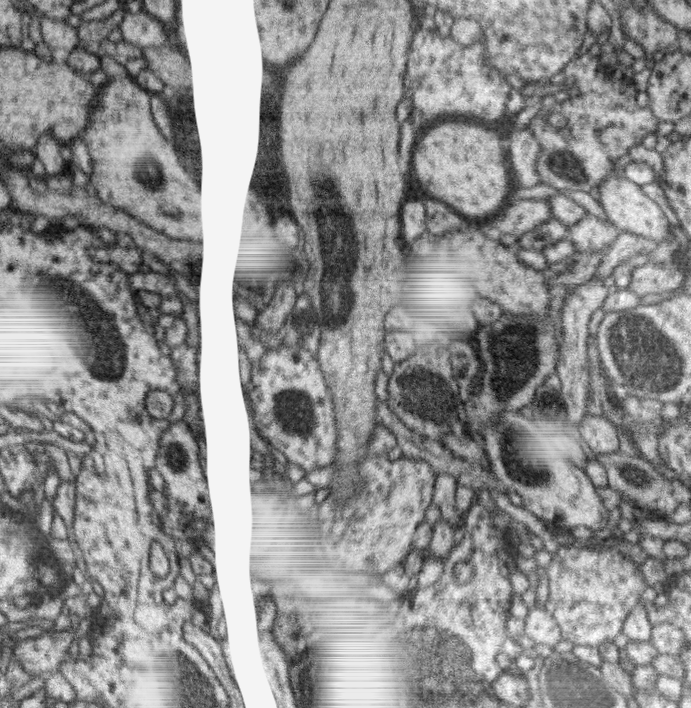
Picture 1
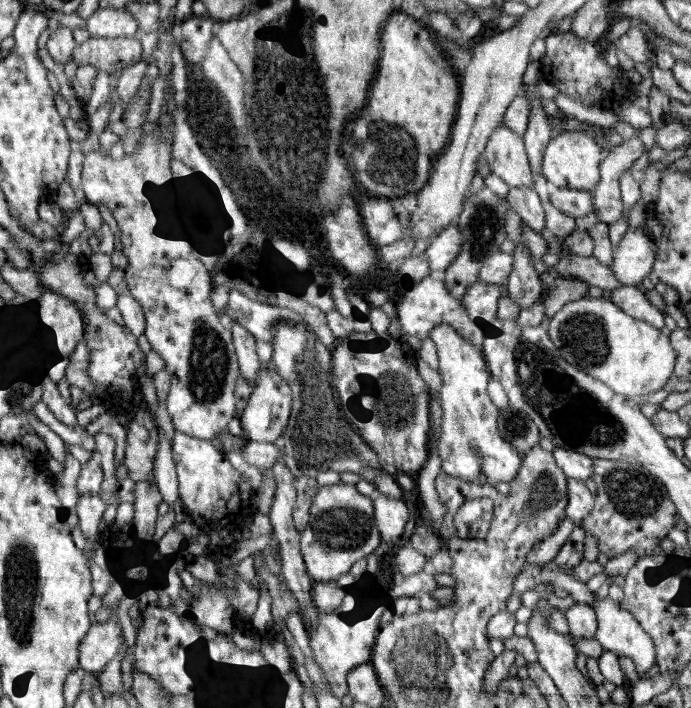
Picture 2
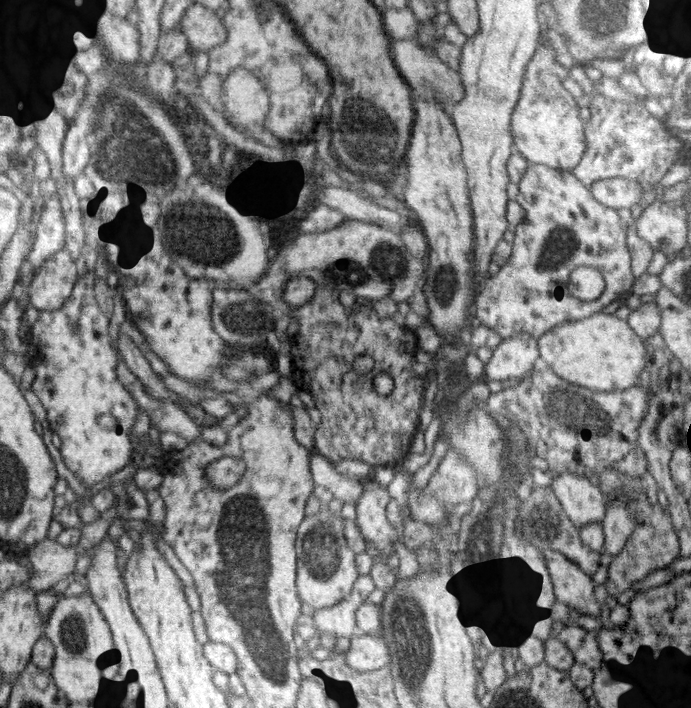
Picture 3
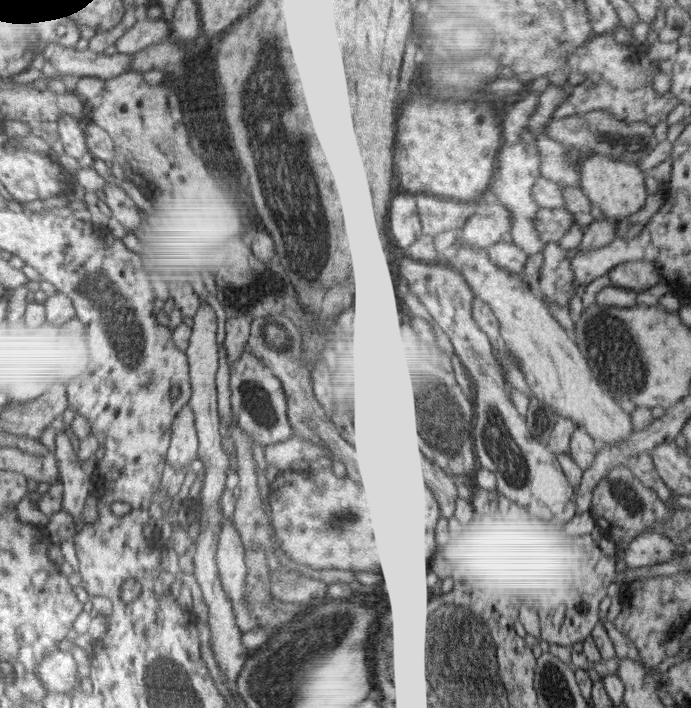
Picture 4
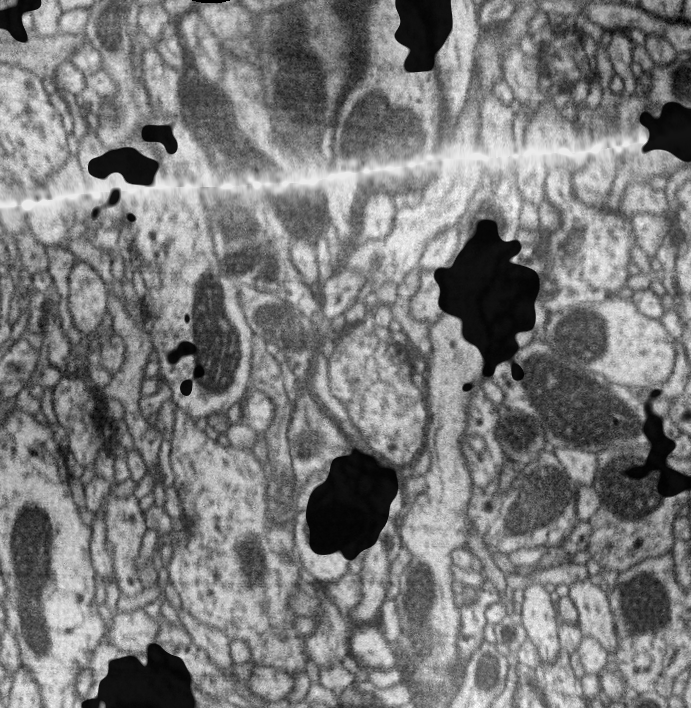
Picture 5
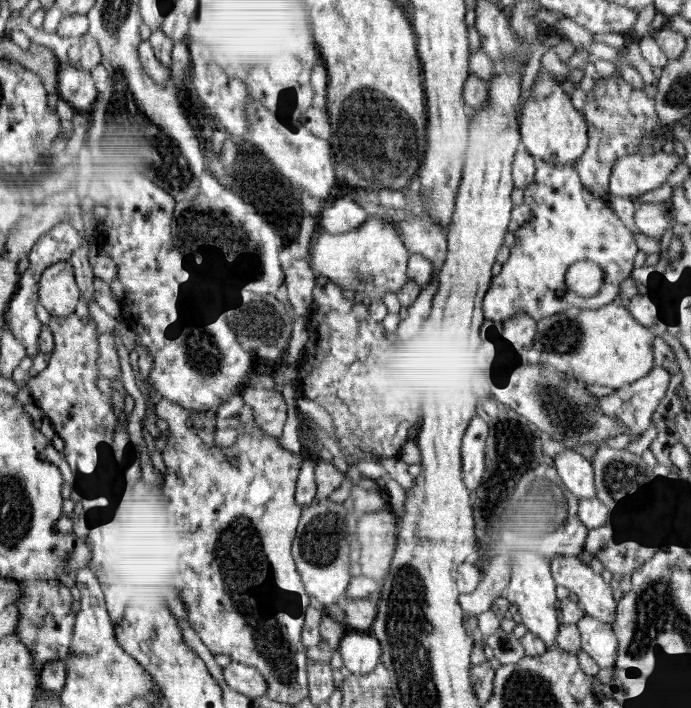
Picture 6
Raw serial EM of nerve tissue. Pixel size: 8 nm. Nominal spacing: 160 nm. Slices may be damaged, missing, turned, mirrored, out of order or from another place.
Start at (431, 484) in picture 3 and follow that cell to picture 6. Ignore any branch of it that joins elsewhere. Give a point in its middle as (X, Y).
(474, 443)

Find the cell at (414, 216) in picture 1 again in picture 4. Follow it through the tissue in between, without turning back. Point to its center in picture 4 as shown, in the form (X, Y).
(404, 225)

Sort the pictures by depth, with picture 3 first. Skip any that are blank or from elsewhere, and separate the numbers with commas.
3, 6, 5, 2, 4, 1

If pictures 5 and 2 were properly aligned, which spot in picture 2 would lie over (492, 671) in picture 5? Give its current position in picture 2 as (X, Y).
(488, 686)

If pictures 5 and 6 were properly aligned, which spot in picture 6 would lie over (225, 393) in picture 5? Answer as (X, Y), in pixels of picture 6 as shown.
(220, 401)

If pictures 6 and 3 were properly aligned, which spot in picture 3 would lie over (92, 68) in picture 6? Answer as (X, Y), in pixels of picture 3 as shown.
(80, 63)

